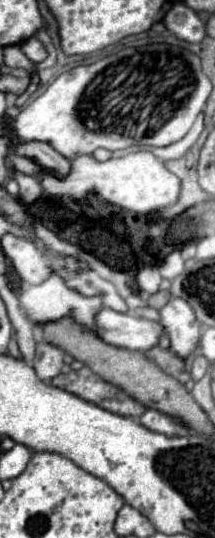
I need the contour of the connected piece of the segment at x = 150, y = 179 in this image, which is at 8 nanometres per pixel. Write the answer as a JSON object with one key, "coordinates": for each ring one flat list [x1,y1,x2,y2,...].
{"coordinates":[[134,151,120,159,110,159,104,163,96,161,92,155,82,155,72,159,72,173,68,177,56,179,48,171,40,171,40,175,44,195,64,195,72,201,82,201,88,193,94,193,104,201,138,215,160,213,172,207,178,201,180,193,180,179,172,171,168,171,166,165,150,151]]}

